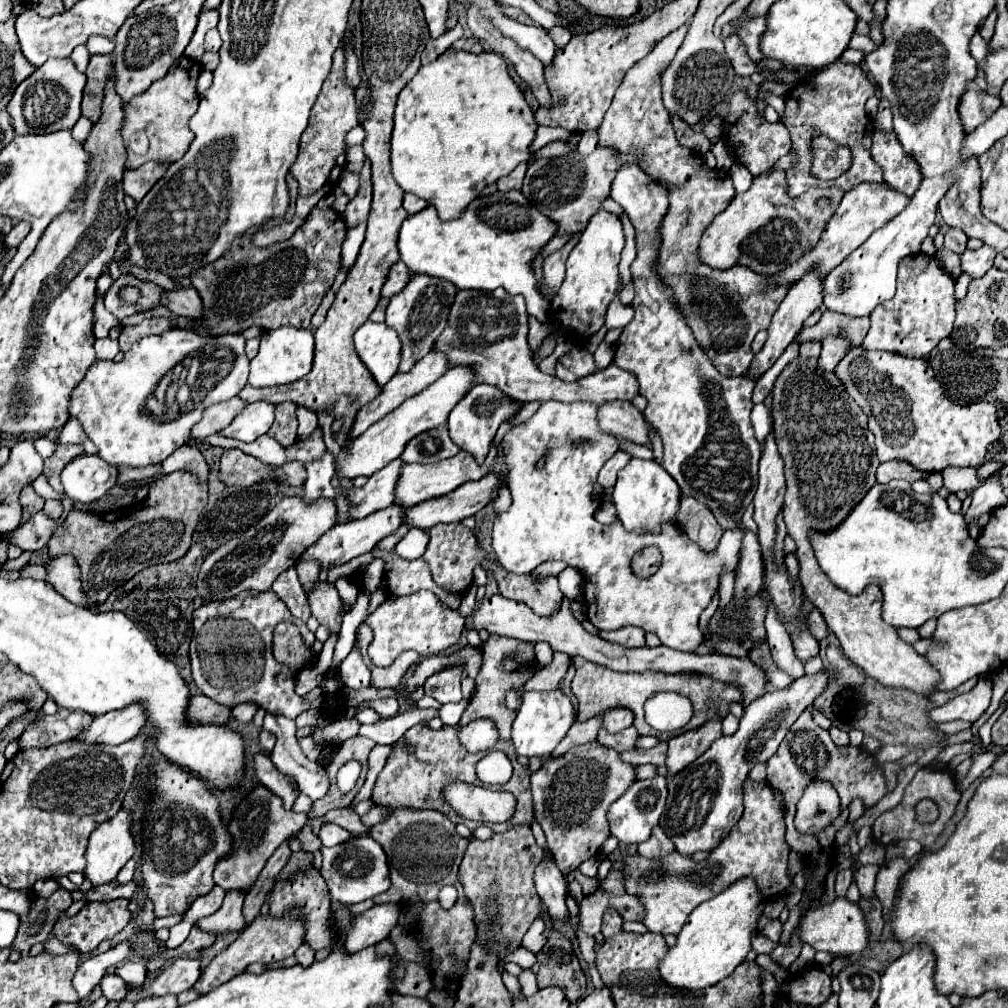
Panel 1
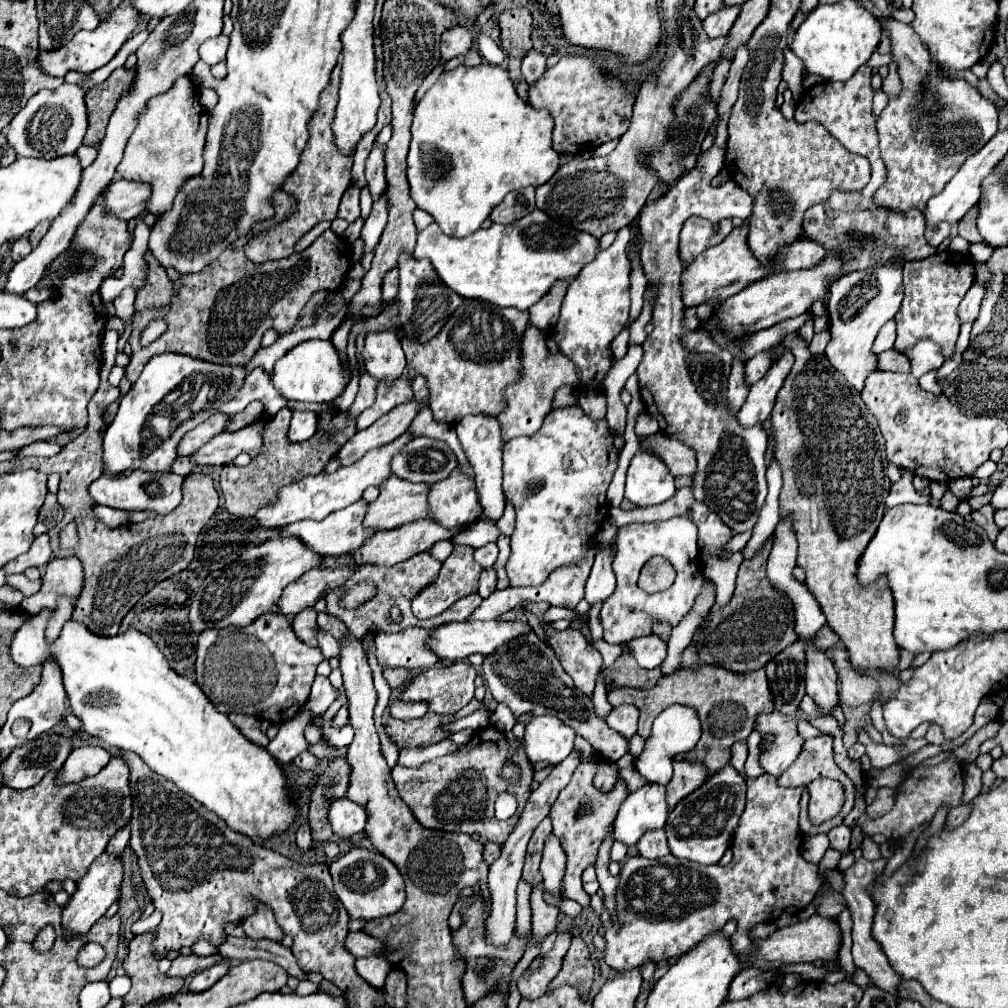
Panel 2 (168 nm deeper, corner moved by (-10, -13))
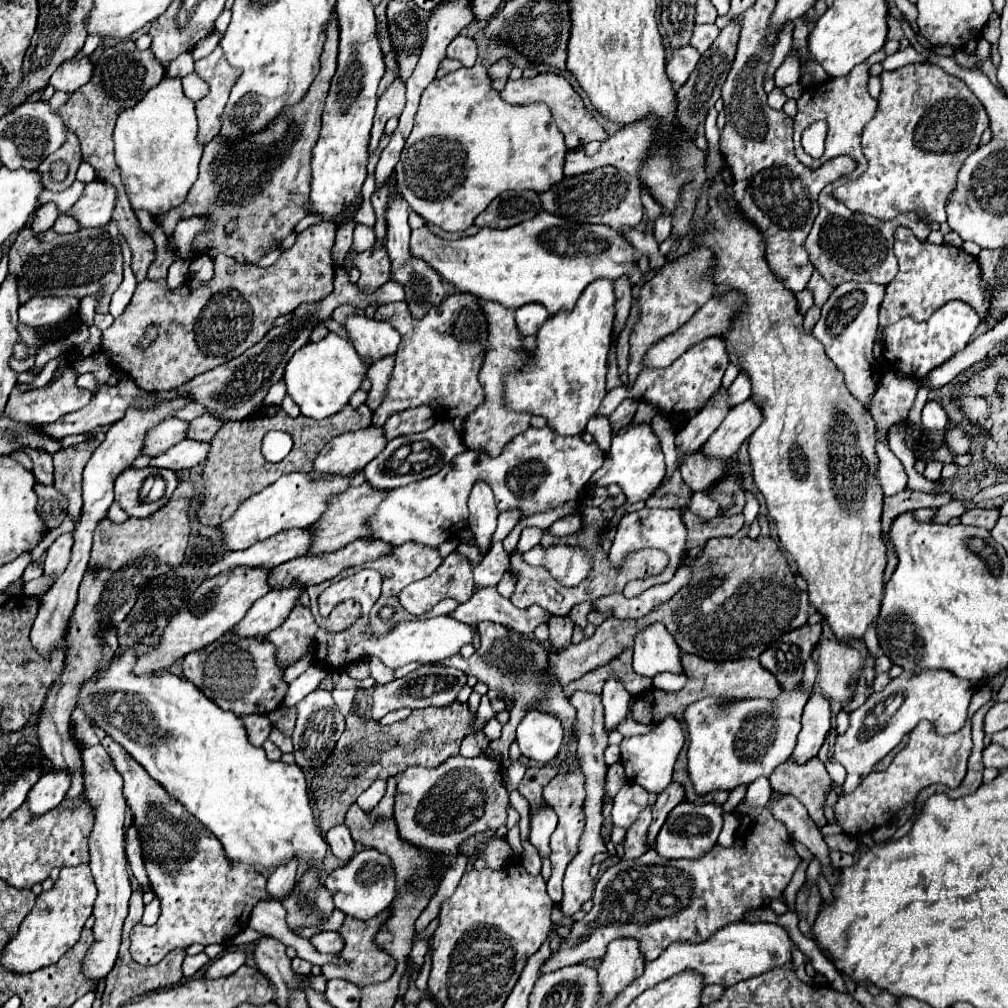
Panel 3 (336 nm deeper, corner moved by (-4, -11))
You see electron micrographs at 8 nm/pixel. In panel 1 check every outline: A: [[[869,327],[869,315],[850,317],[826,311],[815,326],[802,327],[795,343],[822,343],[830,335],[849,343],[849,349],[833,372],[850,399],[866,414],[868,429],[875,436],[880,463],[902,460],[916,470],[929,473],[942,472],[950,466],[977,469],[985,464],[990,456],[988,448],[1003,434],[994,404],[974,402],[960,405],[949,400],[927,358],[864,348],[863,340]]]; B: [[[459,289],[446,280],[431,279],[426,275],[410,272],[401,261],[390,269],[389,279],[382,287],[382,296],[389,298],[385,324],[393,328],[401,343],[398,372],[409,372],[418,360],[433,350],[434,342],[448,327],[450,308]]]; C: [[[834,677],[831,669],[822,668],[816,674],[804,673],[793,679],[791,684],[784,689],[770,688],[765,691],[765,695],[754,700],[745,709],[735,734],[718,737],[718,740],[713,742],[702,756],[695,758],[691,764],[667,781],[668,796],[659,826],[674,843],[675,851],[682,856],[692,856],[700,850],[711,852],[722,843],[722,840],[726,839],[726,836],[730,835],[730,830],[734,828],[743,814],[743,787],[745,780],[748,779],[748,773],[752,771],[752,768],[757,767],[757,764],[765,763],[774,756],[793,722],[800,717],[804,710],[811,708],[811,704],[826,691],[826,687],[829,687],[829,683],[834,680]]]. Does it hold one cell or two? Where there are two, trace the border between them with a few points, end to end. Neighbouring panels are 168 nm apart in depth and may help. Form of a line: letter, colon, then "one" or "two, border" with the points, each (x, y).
A: one
B: two, border (412, 272), (406, 285), (389, 299)
C: one

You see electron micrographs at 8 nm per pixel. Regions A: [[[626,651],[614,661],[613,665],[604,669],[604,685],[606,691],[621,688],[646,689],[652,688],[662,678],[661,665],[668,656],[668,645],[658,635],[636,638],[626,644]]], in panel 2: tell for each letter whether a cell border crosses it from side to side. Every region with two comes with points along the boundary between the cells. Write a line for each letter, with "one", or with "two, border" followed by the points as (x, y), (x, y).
A: two, border (626, 651), (632, 655), (639, 666), (643, 668), (660, 668)

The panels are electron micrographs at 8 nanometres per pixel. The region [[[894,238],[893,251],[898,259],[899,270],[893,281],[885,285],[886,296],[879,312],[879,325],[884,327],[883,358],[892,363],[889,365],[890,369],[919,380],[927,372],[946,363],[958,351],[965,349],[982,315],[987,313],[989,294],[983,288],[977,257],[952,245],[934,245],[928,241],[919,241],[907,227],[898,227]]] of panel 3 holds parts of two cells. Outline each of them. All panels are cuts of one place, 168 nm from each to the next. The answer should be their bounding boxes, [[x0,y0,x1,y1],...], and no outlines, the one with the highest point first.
[[879,227,989,328],[883,299,982,380]]

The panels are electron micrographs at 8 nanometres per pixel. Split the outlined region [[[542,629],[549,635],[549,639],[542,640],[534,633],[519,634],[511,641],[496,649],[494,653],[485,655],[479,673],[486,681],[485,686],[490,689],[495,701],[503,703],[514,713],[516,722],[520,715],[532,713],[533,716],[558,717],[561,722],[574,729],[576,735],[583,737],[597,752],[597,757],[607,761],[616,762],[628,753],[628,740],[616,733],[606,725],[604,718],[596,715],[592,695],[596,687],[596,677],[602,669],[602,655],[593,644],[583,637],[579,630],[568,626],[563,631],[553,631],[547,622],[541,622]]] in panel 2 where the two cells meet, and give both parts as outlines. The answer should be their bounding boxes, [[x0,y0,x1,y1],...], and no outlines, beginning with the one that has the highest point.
[[541,622,602,698],[479,633,628,762]]

